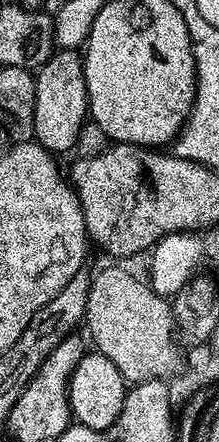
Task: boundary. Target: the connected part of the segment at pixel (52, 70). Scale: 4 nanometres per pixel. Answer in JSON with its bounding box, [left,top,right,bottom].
[31,51,89,155]

